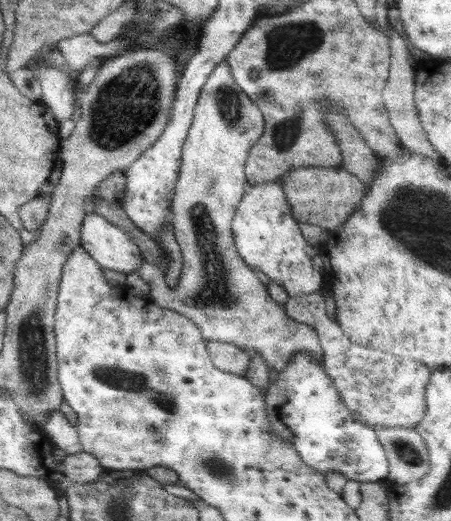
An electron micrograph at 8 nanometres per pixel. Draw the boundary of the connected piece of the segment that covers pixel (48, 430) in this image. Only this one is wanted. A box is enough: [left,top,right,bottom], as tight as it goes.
[41,410,82,456]

